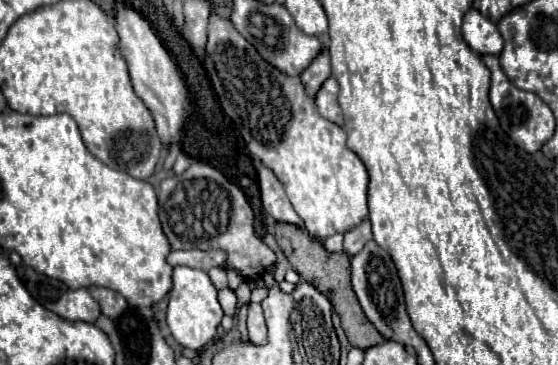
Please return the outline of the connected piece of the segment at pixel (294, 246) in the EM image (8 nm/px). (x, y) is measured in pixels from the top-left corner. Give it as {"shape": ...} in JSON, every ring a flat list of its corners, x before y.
{"shape":[[280,221,274,223,274,237,276,237,280,249,284,251,286,259,290,261,290,265,300,273,300,277,306,279,308,283,312,283,320,293,324,293,330,299,332,307,336,309,336,313,342,319,344,333,354,347,368,349,368,347,384,341,384,337,376,331,376,327,372,327,372,323,368,323,368,317,364,315,364,311,362,311,362,307,356,299,356,293,352,291,352,285,350,285,350,255,348,253,326,251,326,247,320,239,312,237,308,231,300,229,300,227,292,227,290,223,280,223]]}

